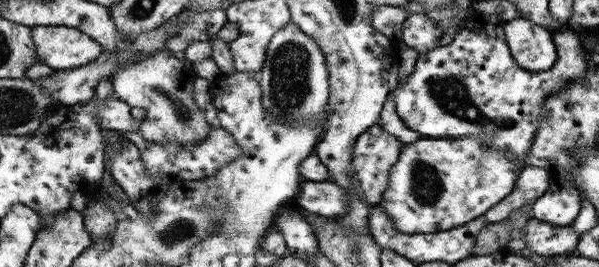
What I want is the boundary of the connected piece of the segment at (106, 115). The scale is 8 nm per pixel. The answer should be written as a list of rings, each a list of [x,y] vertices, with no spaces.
[[[105,99],[97,105],[97,122],[100,130],[138,131],[141,121],[132,120],[130,106],[120,99]]]

